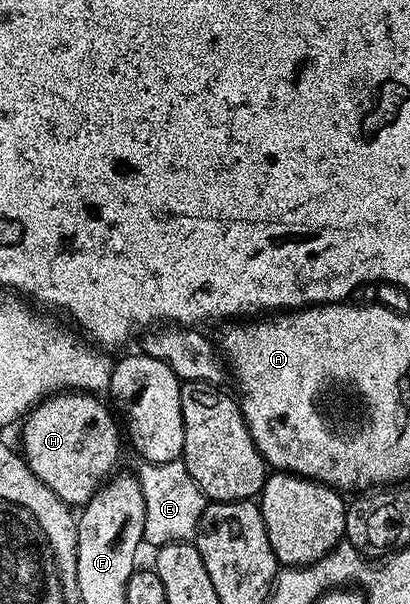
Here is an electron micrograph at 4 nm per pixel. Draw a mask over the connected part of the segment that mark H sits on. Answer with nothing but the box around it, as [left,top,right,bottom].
[20,392,122,506]

